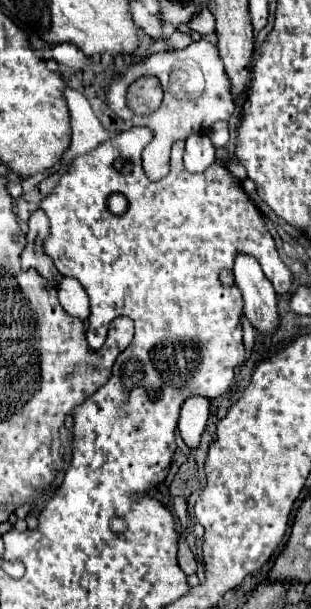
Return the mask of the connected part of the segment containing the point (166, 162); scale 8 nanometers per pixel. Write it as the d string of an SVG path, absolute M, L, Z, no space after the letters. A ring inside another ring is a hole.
M204 38L198 42L192 42L184 50L152 54L140 66L132 64L124 78L116 74L114 82L108 88L106 98L108 98L110 108L120 118L132 120L136 126L148 126L154 130L154 140L142 152L142 168L150 180L160 180L170 172L170 148L176 140L186 140L194 132L204 132L216 120L228 120L236 108L232 94L230 94L230 82L226 78L218 50L214 44L210 44ZM138 76L156 76L162 84L164 98L156 112L136 118L126 104L126 92L128 92L128 86ZM202 76L204 76L204 90L202 90Z

